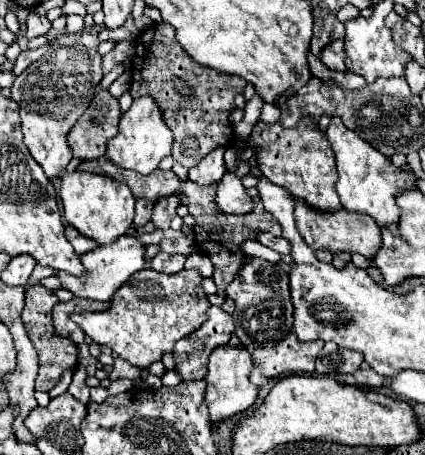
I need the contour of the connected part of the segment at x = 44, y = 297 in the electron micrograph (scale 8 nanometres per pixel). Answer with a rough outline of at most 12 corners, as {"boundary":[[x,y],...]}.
{"boundary":[[26,289],[22,321],[38,351],[36,391],[78,365],[78,347],[54,333],[52,289]]}

